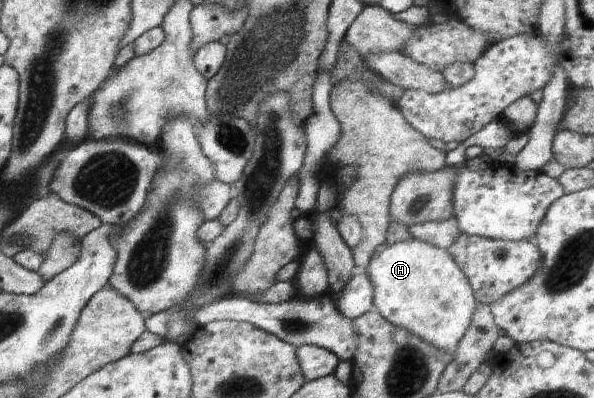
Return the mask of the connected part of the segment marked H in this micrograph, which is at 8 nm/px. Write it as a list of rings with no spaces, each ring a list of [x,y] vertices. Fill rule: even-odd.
[[[414,237],[395,245],[385,242],[375,249],[365,272],[373,284],[374,306],[387,321],[406,329],[445,353],[454,354],[457,351],[458,343],[471,323],[478,301],[467,276],[457,267],[448,249],[434,247]]]

